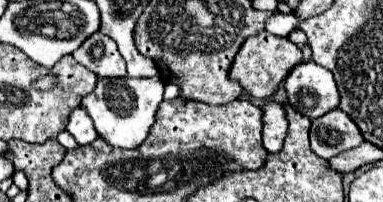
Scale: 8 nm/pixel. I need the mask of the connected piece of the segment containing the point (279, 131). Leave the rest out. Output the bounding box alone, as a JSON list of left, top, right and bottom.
[262,101,288,153]

